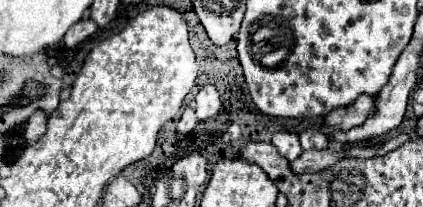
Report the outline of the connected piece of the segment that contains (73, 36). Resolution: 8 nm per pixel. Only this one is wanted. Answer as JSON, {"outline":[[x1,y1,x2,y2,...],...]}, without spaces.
{"outline":[[80,20,80,22,76,22,76,24,66,32,64,44,66,44,68,48,72,48,72,46,84,42,86,38,90,38,94,32,96,32,96,22,94,22,94,20]]}

